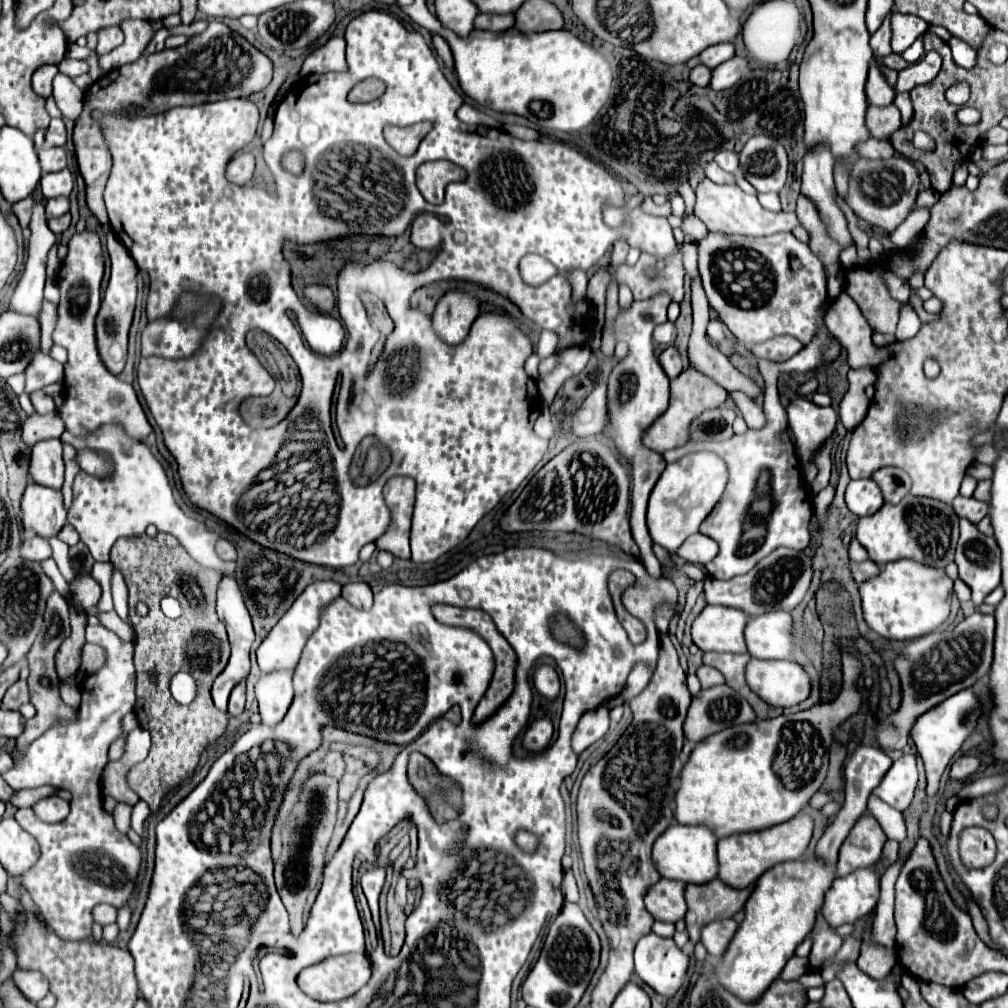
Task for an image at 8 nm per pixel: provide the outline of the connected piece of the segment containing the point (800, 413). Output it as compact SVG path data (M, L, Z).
M802 397L796 399L796 407L788 407L788 425L794 435L800 463L812 461L814 453L830 439L836 429L838 413L832 407L818 407Z

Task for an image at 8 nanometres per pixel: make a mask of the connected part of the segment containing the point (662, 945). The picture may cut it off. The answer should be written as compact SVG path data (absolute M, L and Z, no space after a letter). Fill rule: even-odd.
M654 933L642 937L634 951L636 975L656 993L672 997L684 983L688 955L674 943Z

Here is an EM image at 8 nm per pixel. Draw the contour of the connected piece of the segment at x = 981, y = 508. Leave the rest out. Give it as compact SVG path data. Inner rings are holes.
M958 495L954 499L952 507L954 507L954 511L956 511L958 517L964 517L964 519L968 519L972 523L980 523L984 519L984 515L988 513L988 503L978 501L974 497L962 497L962 495Z

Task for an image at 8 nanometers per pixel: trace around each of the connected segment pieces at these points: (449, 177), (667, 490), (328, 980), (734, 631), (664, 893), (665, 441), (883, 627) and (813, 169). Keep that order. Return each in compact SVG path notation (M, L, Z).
M424 163L418 167L416 181L424 199L432 205L444 203L444 189L452 181L464 181L466 172L454 163Z
M708 451L690 453L670 463L660 475L658 483L654 485L648 501L646 519L648 519L648 531L652 541L662 545L670 553L674 553L684 543L684 539L688 539L698 531L700 523L714 509L714 505L724 493L726 479L728 479L728 471L724 461L718 459L718 455Z
M336 955L306 967L298 975L300 989L318 1001L338 1001L354 995L370 979L366 955Z
M706 605L692 623L692 641L700 651L746 653L746 623L748 615L744 611Z
M660 879L644 897L648 913L656 921L676 923L686 915L686 901L684 901L684 887L680 881Z
M688 365L688 369L684 369L676 379L670 381L670 407L644 433L644 445L650 447L652 451L658 451L658 453L664 453L668 449L686 445L688 443L688 435L690 435L692 419L696 415L700 415L702 411L706 411L706 409L724 405L724 401L726 401L726 389L720 387L714 379L706 377L704 373L700 373L698 369L694 369L692 365Z
M910 559L892 561L880 575L860 585L862 611L866 623L882 637L896 641L918 639L936 631L950 615L952 579L942 569L912 563Z
M828 145L810 147L804 155L802 171L802 193L814 201L818 211L824 217L828 233L842 245L852 243L852 237L846 227L846 217L834 203L834 179L832 179L834 155Z

